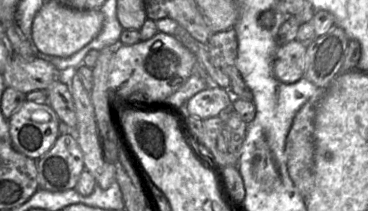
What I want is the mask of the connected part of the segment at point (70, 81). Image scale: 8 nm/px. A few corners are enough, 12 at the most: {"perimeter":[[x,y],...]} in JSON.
{"perimeter":[[75,70],[66,82],[75,105],[84,169],[106,190],[116,181],[104,158],[90,92]]}

